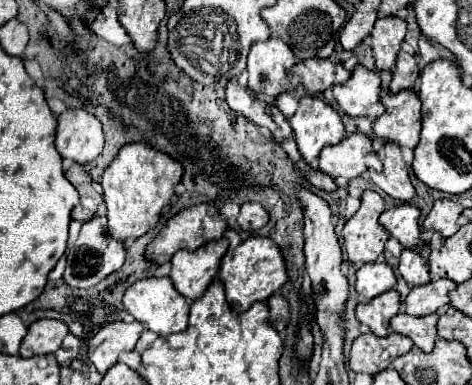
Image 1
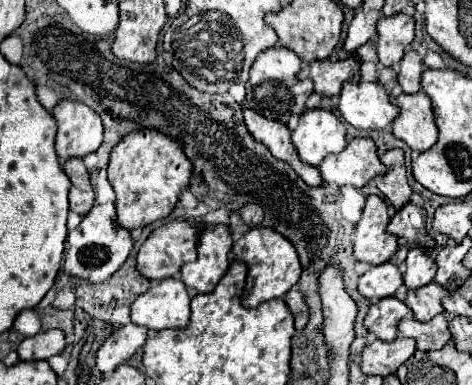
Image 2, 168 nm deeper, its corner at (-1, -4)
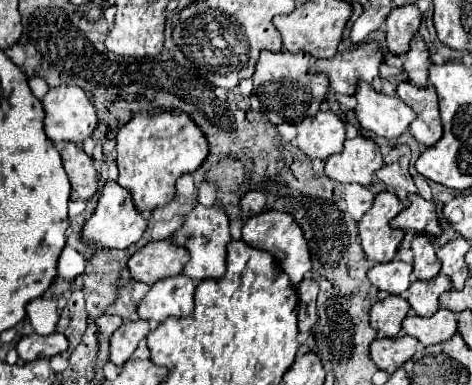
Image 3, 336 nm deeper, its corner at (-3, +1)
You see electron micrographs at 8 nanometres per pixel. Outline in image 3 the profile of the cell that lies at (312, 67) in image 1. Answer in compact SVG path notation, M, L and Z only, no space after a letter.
M365 43L357 49L337 53L331 59L317 59L311 71L327 73L331 91L355 95L359 81L369 83L375 91L383 89L383 77L379 73L381 63L383 53L379 49L379 43Z

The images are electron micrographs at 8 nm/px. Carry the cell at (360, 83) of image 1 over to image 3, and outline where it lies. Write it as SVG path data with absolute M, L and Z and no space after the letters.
M359 83L355 97L355 115L361 127L385 139L403 135L417 117L417 113L399 97L373 91L373 87L367 87L367 83Z

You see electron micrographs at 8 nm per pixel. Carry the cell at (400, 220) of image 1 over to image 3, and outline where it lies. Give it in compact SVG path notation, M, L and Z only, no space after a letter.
M411 195L411 205L403 209L393 221L391 227L413 231L413 233L427 233L427 235L441 235L437 211L433 201L425 201L419 195Z

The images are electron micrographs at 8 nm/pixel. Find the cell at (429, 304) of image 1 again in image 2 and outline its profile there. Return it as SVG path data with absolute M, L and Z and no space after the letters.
M431 282L419 290L409 290L407 294L407 300L405 304L411 308L413 316L421 322L427 322L431 320L433 316L441 314L443 312L443 306L441 306L441 300L447 296L449 292L445 288L441 288L439 284Z

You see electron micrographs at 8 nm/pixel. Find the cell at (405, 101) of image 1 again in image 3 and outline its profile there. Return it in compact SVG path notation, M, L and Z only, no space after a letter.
M401 83L397 87L397 95L399 95L399 99L403 99L417 113L415 123L411 123L411 127L409 127L411 135L427 147L435 145L443 135L443 125L441 125L441 117L439 117L439 109L437 109L435 87L429 85L425 89L419 89L411 83Z

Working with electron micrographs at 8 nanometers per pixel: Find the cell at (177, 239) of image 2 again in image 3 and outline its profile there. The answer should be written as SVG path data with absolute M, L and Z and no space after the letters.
M169 239L147 243L129 259L129 273L133 281L153 285L163 277L175 277L183 271L189 255L183 247L175 247Z

